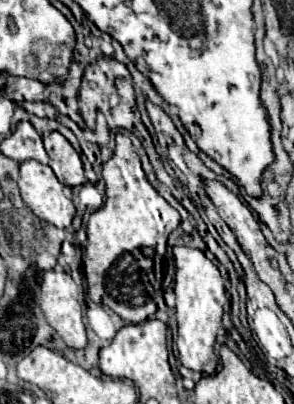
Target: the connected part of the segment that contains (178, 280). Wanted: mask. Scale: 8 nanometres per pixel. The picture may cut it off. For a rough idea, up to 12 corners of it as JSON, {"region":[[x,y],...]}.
{"region":[[174,248],[180,362],[214,374],[226,302],[218,268]]}

